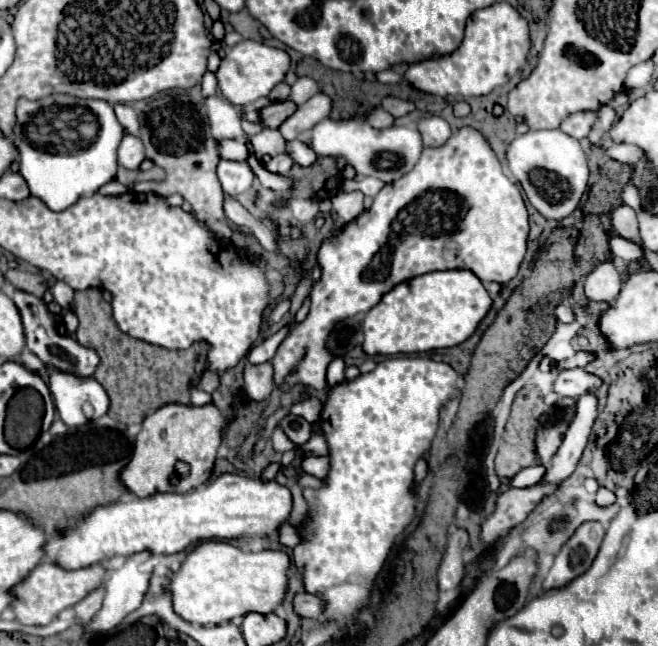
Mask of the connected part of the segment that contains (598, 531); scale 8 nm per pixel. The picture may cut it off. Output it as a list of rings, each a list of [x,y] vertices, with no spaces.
[[[585,522],[579,526],[555,556],[555,562],[543,580],[543,590],[565,588],[577,576],[585,574],[599,552],[603,536],[605,528],[599,522]]]

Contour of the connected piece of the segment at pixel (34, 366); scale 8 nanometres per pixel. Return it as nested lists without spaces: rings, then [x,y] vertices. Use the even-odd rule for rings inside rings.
[[[15,290],[13,302],[17,304],[17,308],[19,308],[19,314],[21,314],[21,320],[23,320],[23,330],[25,330],[25,348],[23,352],[17,356],[17,362],[29,366],[29,370],[33,370],[33,372],[39,372],[43,378],[45,378],[45,364],[49,364],[49,366],[53,366],[53,368],[59,368],[59,370],[65,370],[65,372],[73,372],[73,374],[83,376],[83,378],[93,376],[93,372],[95,372],[95,368],[97,368],[97,364],[99,364],[97,352],[91,350],[91,348],[81,346],[81,344],[75,342],[71,336],[61,336],[61,334],[55,330],[55,320],[53,320],[53,316],[49,314],[49,310],[47,310],[47,306],[45,306],[43,300],[37,300],[33,294],[25,294],[25,292]]]

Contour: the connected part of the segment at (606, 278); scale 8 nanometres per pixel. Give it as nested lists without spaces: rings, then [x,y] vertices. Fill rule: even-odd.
[[[613,260],[597,262],[595,268],[585,276],[583,288],[589,300],[611,302],[621,288],[621,274],[617,272]]]

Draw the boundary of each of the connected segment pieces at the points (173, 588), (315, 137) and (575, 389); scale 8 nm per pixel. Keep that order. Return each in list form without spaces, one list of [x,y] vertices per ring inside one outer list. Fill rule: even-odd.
[[[207,540],[195,546],[181,570],[177,570],[167,584],[171,604],[177,616],[191,624],[219,624],[249,612],[273,612],[287,592],[289,556],[281,550],[243,552],[221,540]]]
[[[331,118],[321,120],[311,130],[309,146],[319,156],[343,156],[347,164],[351,164],[357,170],[359,176],[375,176],[385,184],[395,182],[403,174],[411,172],[423,152],[423,140],[417,128],[391,126],[391,128],[375,130],[365,120],[359,120],[359,118],[343,120],[343,122],[335,122]]]
[[[571,368],[571,370],[561,370],[555,382],[555,392],[559,396],[569,396],[577,398],[589,390],[597,390],[601,380],[597,376],[587,374],[583,368]]]

